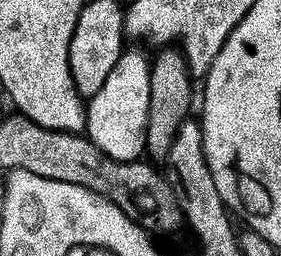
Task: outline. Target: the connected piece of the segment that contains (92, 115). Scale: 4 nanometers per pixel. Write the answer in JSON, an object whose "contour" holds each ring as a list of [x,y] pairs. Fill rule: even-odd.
{"contour":[[[125,49],[110,69],[110,74],[96,95],[86,102],[86,136],[106,156],[123,162],[135,162],[145,153],[146,116],[150,108],[149,55],[140,50]]]}

